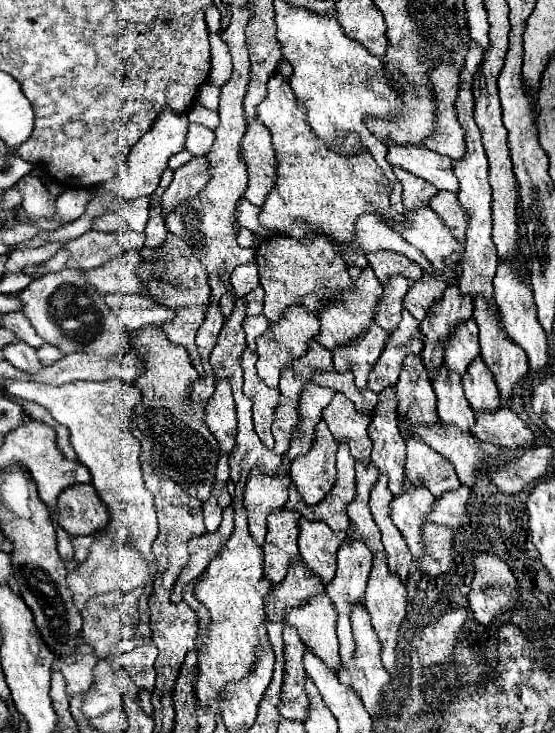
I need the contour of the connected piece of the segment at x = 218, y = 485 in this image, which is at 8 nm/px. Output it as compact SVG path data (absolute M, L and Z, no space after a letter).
M223 454L219 458L219 464L217 464L217 480L215 480L215 488L217 492L223 492L225 486L227 486L227 480L229 480L229 456Z

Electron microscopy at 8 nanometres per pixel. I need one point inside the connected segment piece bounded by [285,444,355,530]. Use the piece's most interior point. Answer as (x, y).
(333, 510)

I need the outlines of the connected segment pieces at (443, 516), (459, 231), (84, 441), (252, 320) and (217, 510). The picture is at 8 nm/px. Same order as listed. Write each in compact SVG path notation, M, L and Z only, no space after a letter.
M461 486L453 492L445 492L439 500L435 500L433 512L427 518L435 524L459 528L461 524L465 524L465 518L467 518L469 496L471 496L471 488L467 486Z
M437 192L431 198L431 208L441 216L441 220L445 224L449 224L449 228L453 230L453 236L459 240L459 243L465 246L467 226L469 226L469 212L465 212L465 208L461 208L457 194L455 192Z
M3 380L1 392L43 406L69 430L69 442L77 454L77 460L91 472L91 482L111 512L111 524L105 532L101 532L101 536L115 538L115 544L125 544L129 540L147 560L153 560L151 544L155 542L159 528L153 508L153 494L145 488L143 480L141 440L131 428L131 414L141 402L141 390L123 380L69 382L63 386L33 380Z
M257 314L257 316L247 316L245 322L243 322L243 328L245 328L245 336L247 336L247 348L255 352L257 344L257 336L265 334L269 330L271 322L265 318L265 314Z
M211 494L211 498L203 504L203 518L207 532L217 532L221 524L221 516L223 516L223 508L217 502L217 494Z

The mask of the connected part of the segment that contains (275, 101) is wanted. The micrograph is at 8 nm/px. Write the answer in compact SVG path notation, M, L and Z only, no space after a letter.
M277 72L267 82L267 98L257 106L259 120L269 128L273 136L273 148L277 154L277 184L265 200L259 220L267 228L275 228L289 238L309 238L311 234L323 234L335 240L341 250L355 248L355 222L363 214L375 214L387 220L405 220L399 212L393 212L389 204L391 182L385 180L377 162L367 154L351 156L329 150L309 128L305 112L297 108L289 82Z

